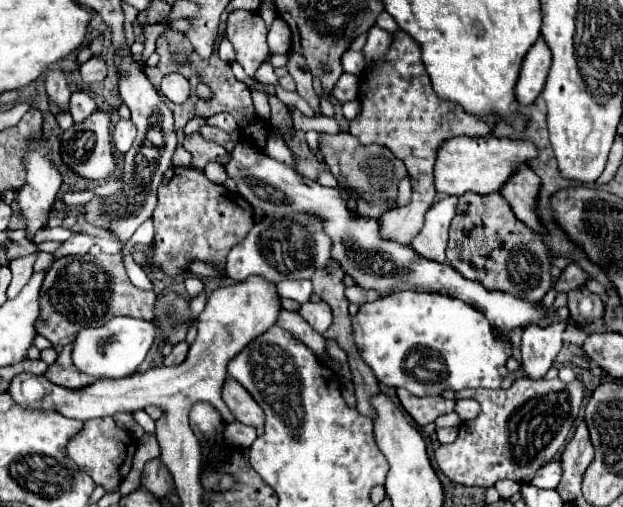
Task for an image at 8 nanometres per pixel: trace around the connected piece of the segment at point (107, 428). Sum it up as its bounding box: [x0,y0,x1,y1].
[66,417,136,491]

